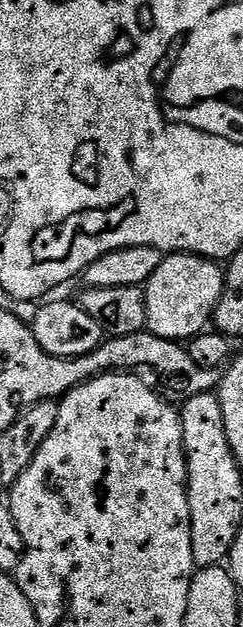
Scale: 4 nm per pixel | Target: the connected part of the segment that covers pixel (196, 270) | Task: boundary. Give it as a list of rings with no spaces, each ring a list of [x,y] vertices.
[[[168,253],[145,283],[146,329],[170,342],[186,343],[204,333],[223,295],[225,270],[218,261],[199,254]]]

